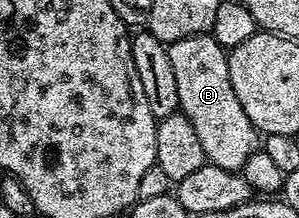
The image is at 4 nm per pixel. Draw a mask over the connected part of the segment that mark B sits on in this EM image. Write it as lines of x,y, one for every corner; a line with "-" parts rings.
203,34
177,40
167,47
166,53
172,62
172,74
176,74
178,107
188,122
196,126
207,161
229,172
238,172
251,154
259,151
260,133
248,114
244,114
236,90
232,90
227,49
221,48
213,35

